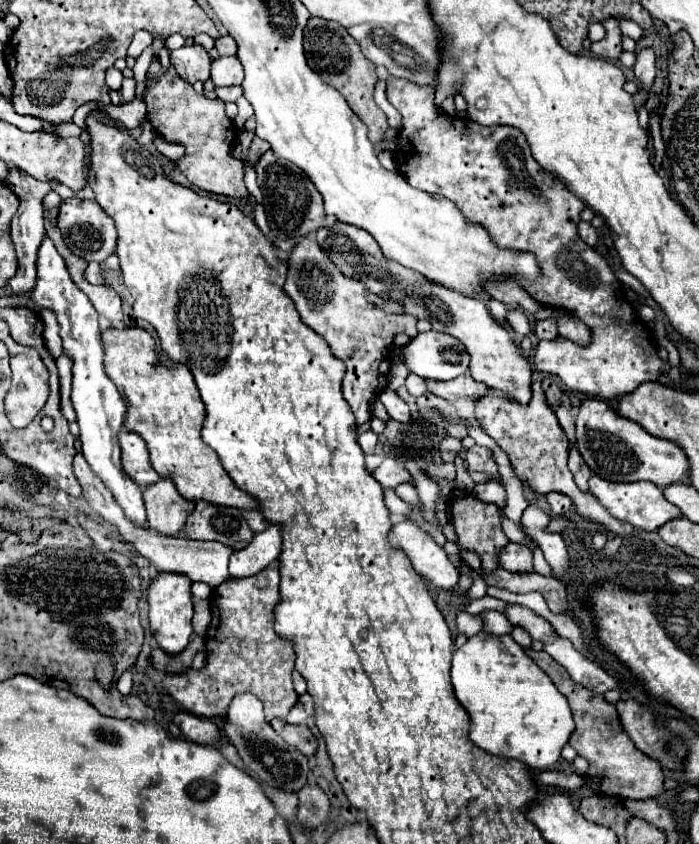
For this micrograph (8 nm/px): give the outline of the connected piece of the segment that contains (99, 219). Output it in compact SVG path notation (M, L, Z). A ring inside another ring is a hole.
M67 198L59 206L59 216L57 216L57 226L63 234L63 240L67 248L87 260L87 262L103 262L107 256L115 252L117 246L117 230L111 218L101 210L101 206L95 200L79 200L79 198ZM67 214L67 216L65 216Z

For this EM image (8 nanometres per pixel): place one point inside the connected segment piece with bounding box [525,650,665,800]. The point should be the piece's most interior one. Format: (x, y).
(599, 736)

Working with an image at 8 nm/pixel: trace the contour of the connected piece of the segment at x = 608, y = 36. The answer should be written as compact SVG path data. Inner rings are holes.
M609 18L603 22L605 26L605 38L599 42L591 44L591 52L599 58L605 60L617 60L621 54L621 30L619 30L619 22L615 18Z

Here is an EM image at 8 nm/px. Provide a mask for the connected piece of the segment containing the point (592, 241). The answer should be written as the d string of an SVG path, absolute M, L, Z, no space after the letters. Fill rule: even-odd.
M581 220L581 222L577 224L577 228L579 228L579 236L581 236L581 240L583 240L585 244L589 244L589 246L595 246L595 244L597 244L597 232L595 232L595 228L593 228L589 222Z

